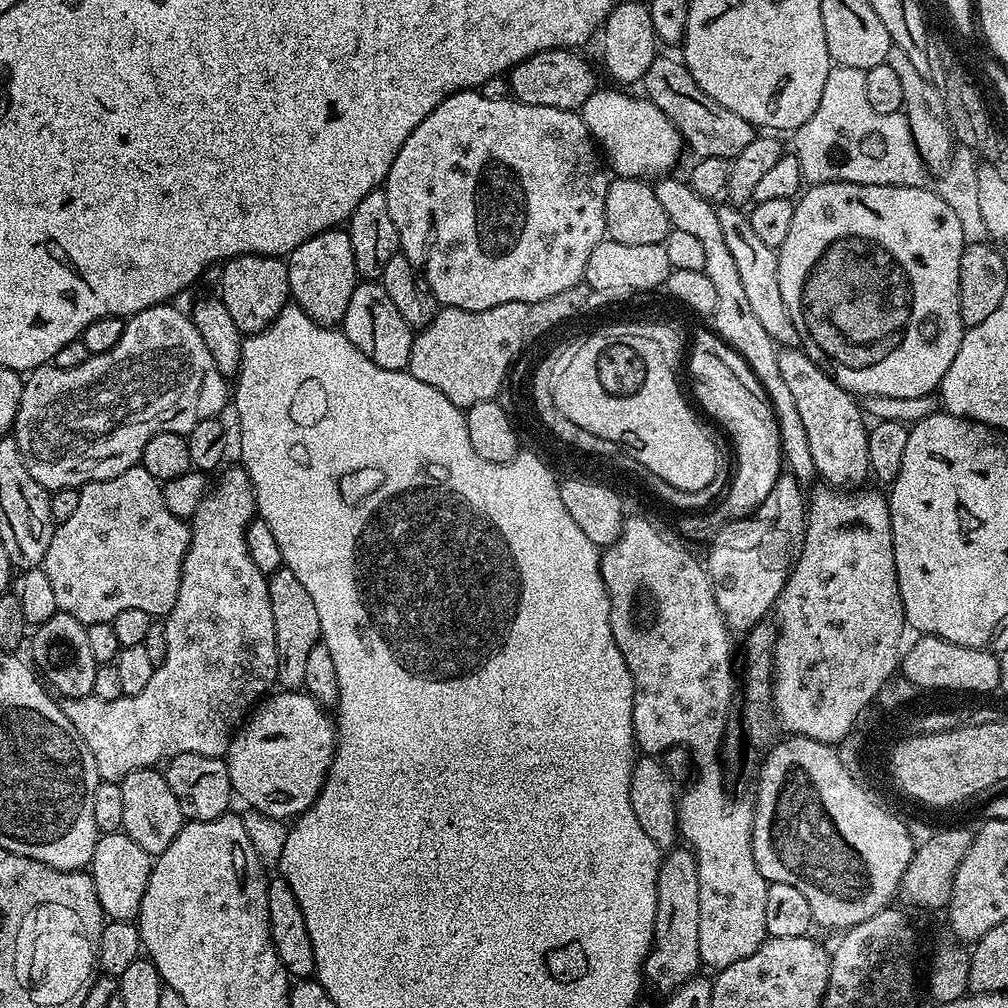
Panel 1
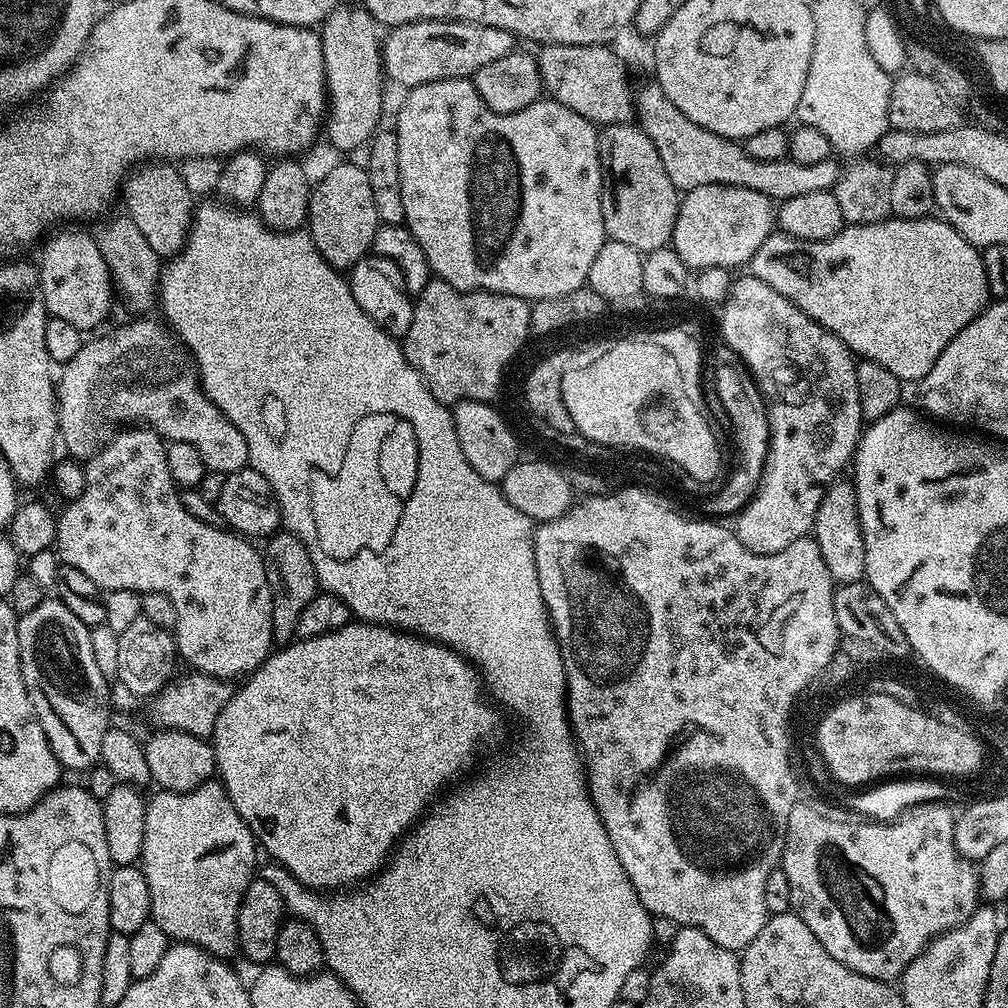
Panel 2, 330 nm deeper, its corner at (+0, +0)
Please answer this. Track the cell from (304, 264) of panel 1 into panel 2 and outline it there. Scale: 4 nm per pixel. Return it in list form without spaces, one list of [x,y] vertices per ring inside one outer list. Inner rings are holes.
[[[336,164],[320,181],[315,181],[312,188],[312,197],[308,200],[308,222],[306,231],[312,236],[314,246],[322,258],[337,270],[350,270],[360,259],[372,252],[374,234],[381,225],[378,210],[374,206],[374,193],[370,187],[368,169],[360,164]]]

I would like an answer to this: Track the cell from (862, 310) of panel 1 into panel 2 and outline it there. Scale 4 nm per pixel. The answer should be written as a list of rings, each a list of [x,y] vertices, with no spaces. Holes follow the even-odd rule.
[[[935,215],[913,220],[889,218],[869,224],[849,224],[841,228],[838,234],[825,240],[799,240],[776,230],[766,238],[766,242],[762,242],[762,246],[758,246],[758,250],[753,254],[750,261],[750,272],[762,282],[766,282],[766,286],[778,290],[778,294],[782,294],[782,298],[794,302],[794,306],[798,306],[798,310],[802,310],[810,318],[814,318],[814,322],[818,322],[826,330],[833,332],[849,348],[853,357],[886,366],[886,370],[890,370],[890,374],[894,374],[902,382],[908,382],[908,380],[918,382],[923,376],[930,374],[934,362],[938,362],[938,354],[942,354],[942,350],[946,350],[946,346],[950,346],[950,338],[954,338],[954,334],[958,334],[958,330],[965,328],[990,303],[981,249],[966,238],[962,238],[962,234],[958,234],[958,230],[954,230],[954,226],[950,226],[947,220],[937,218]]]

